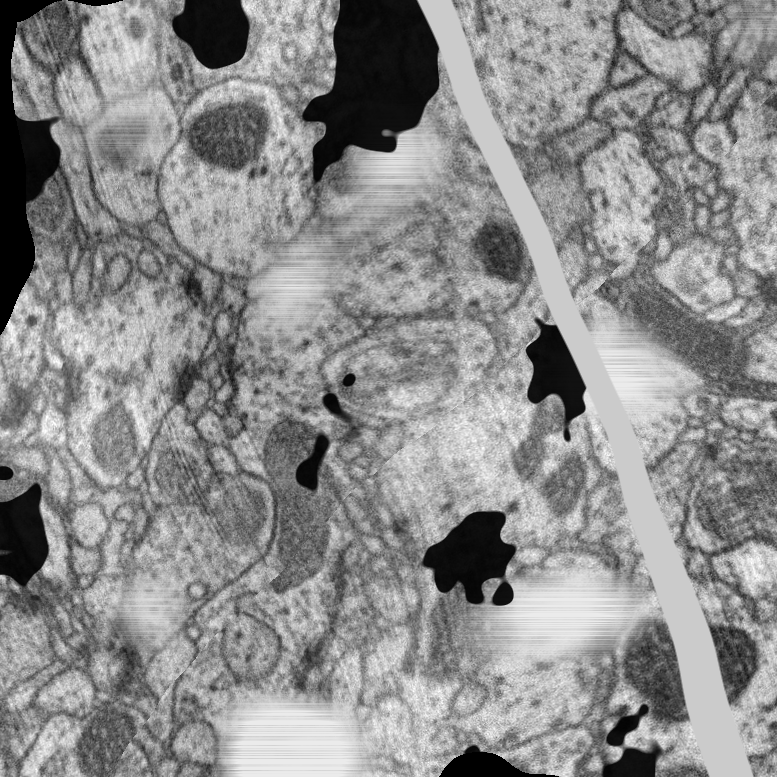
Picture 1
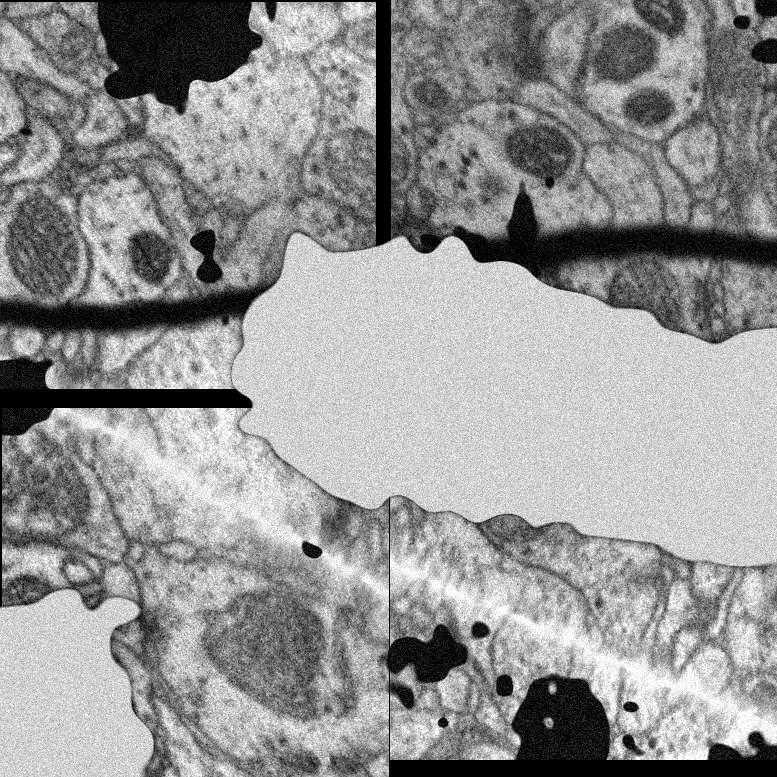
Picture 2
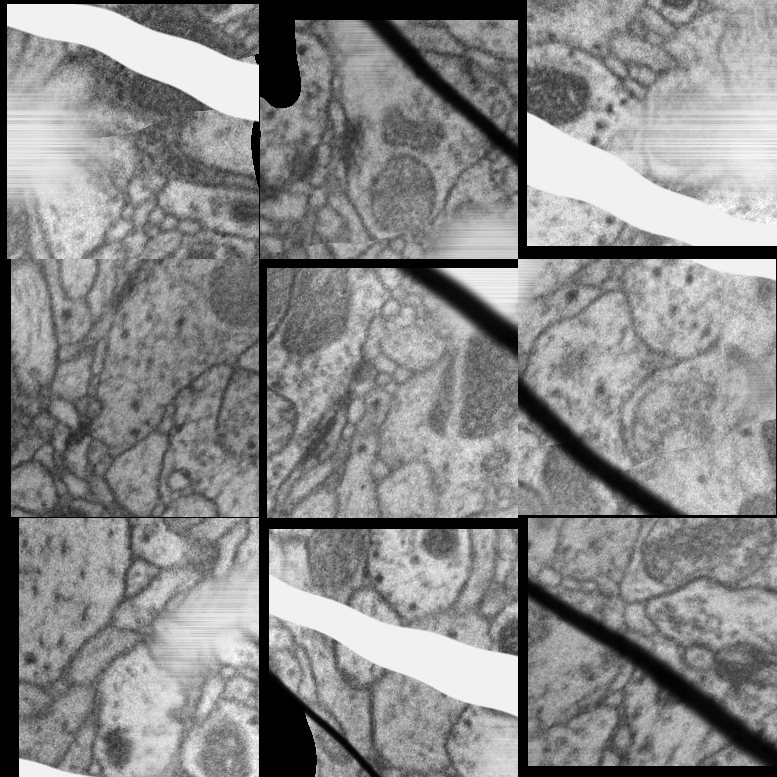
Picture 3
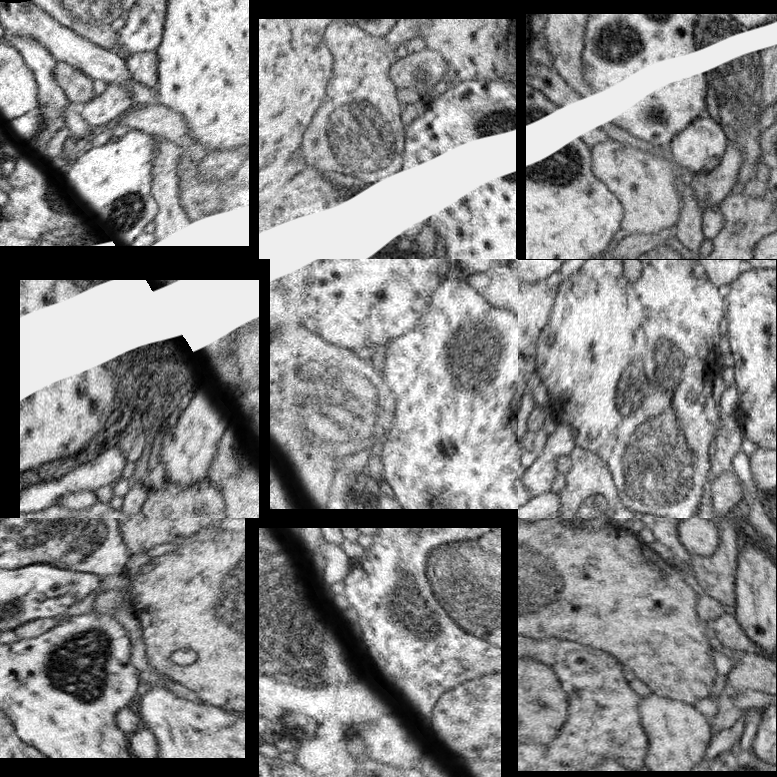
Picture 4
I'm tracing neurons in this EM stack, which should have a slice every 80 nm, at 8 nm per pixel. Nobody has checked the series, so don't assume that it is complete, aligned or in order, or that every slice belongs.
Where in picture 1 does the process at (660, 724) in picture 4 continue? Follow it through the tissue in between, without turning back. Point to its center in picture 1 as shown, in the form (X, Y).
(165, 678)

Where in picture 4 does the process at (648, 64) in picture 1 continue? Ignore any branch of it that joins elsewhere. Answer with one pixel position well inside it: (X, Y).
(142, 32)

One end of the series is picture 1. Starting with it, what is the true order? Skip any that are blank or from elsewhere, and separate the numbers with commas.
1, 3, 4, 2

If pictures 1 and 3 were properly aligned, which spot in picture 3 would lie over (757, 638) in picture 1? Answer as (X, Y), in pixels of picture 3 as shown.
(696, 674)

